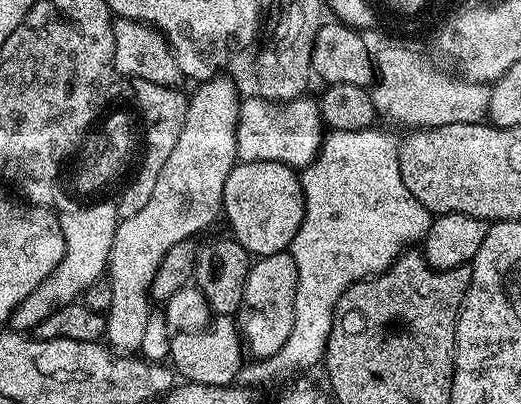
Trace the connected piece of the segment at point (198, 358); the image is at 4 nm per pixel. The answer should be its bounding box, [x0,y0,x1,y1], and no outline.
[169,316,242,388]

